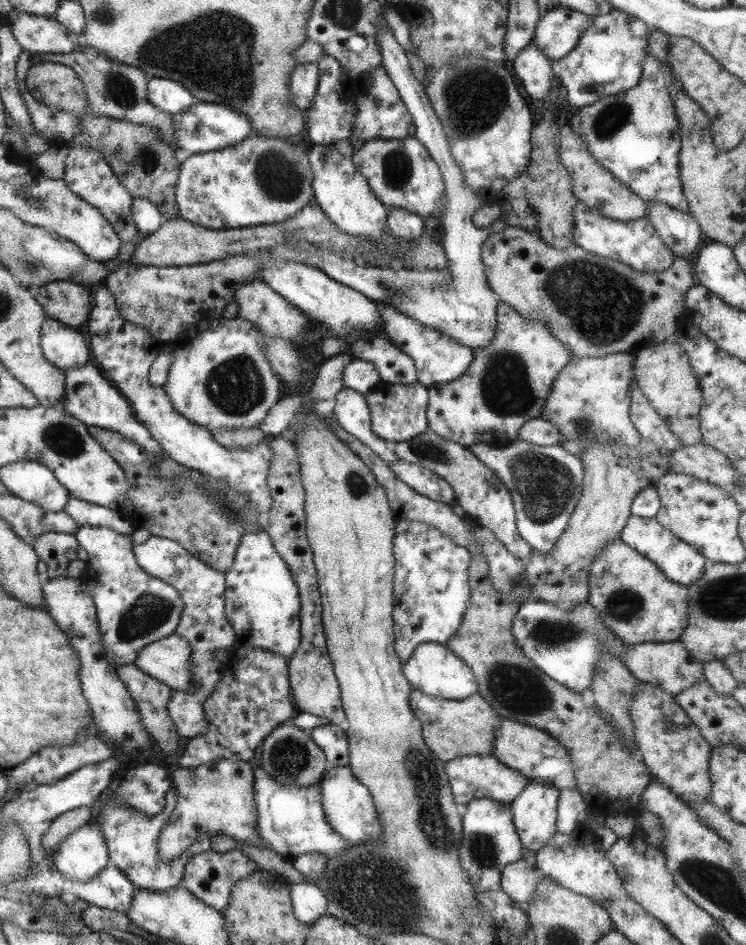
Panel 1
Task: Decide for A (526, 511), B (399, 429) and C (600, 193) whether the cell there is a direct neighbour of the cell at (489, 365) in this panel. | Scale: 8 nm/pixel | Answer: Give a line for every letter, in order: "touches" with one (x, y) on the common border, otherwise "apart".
A: touches (491, 444)
B: touches (425, 408)
C: apart

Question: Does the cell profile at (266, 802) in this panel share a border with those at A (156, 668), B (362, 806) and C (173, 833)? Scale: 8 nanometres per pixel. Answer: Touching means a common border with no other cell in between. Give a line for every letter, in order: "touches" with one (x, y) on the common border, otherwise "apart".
A: apart
B: touches (326, 818)
C: touches (255, 808)

